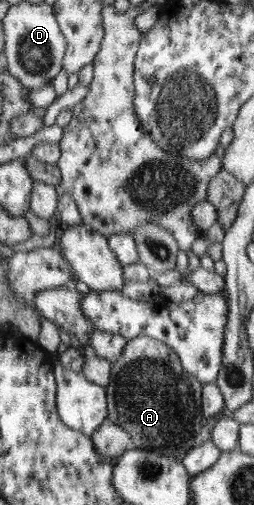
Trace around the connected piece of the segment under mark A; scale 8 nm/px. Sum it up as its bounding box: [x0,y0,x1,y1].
[106,336,203,462]

